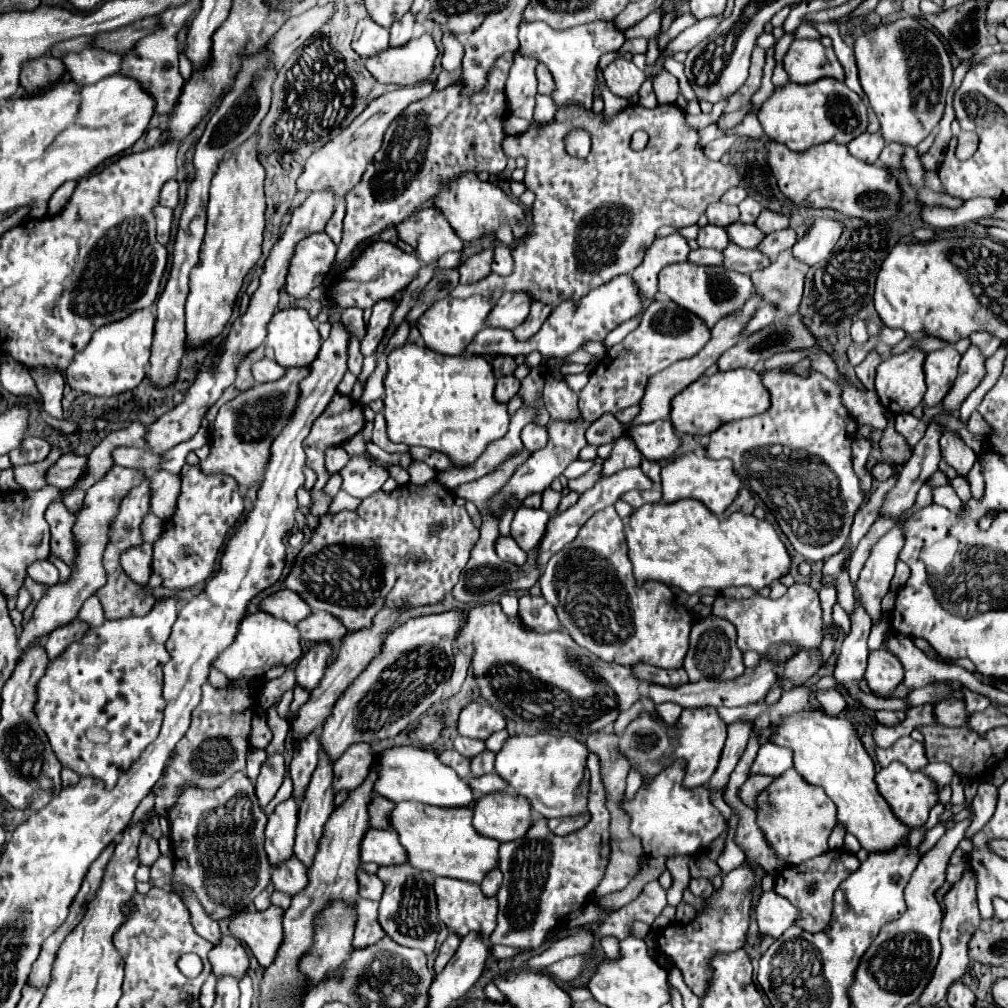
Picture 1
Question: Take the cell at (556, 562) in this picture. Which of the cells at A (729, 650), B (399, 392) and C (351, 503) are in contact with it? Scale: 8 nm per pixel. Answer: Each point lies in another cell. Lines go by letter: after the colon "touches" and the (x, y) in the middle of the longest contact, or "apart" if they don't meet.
A: touches (688, 643)
B: apart
C: apart

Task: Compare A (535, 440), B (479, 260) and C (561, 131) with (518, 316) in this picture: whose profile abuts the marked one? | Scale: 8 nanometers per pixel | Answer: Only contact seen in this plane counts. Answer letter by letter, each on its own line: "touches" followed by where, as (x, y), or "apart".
A: apart
B: apart
C: touches (513, 292)

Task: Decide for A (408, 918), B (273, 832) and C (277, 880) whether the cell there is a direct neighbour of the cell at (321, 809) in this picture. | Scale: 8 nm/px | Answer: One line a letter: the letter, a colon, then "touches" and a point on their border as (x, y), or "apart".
A: apart
B: touches (295, 829)
C: touches (300, 862)

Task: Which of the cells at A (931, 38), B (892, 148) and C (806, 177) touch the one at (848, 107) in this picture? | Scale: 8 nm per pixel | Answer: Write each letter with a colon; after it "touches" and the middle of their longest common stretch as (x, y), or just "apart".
A: touches (868, 106)
B: apart
C: touches (809, 147)

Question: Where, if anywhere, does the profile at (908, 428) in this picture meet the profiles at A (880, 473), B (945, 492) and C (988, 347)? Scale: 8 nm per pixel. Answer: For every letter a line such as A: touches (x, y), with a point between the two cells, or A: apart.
A: apart
B: apart
C: apart

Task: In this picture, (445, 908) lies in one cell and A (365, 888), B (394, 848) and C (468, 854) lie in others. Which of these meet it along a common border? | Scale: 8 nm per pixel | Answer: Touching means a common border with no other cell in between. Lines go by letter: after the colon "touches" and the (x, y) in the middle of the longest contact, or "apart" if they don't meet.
A: apart
B: apart
C: touches (457, 879)

